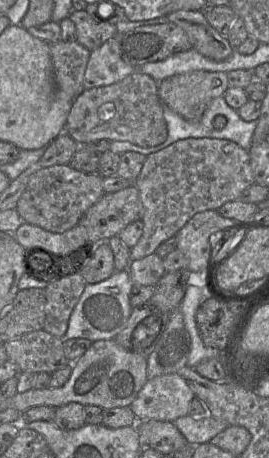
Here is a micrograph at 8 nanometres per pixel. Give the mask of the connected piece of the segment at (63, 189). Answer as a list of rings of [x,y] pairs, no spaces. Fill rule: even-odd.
[[[69,164],[41,168],[30,177],[16,211],[26,224],[64,234],[76,226],[83,214],[103,196],[102,180],[98,174],[75,170]]]

